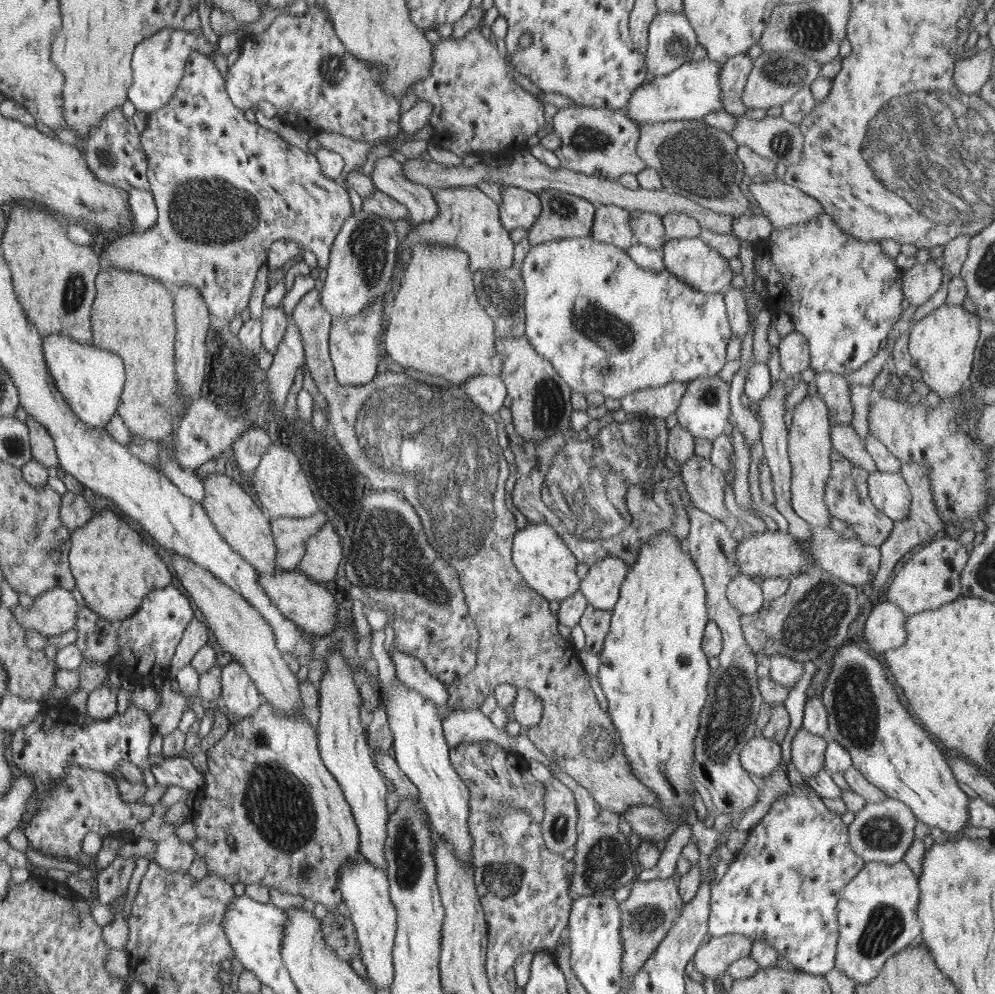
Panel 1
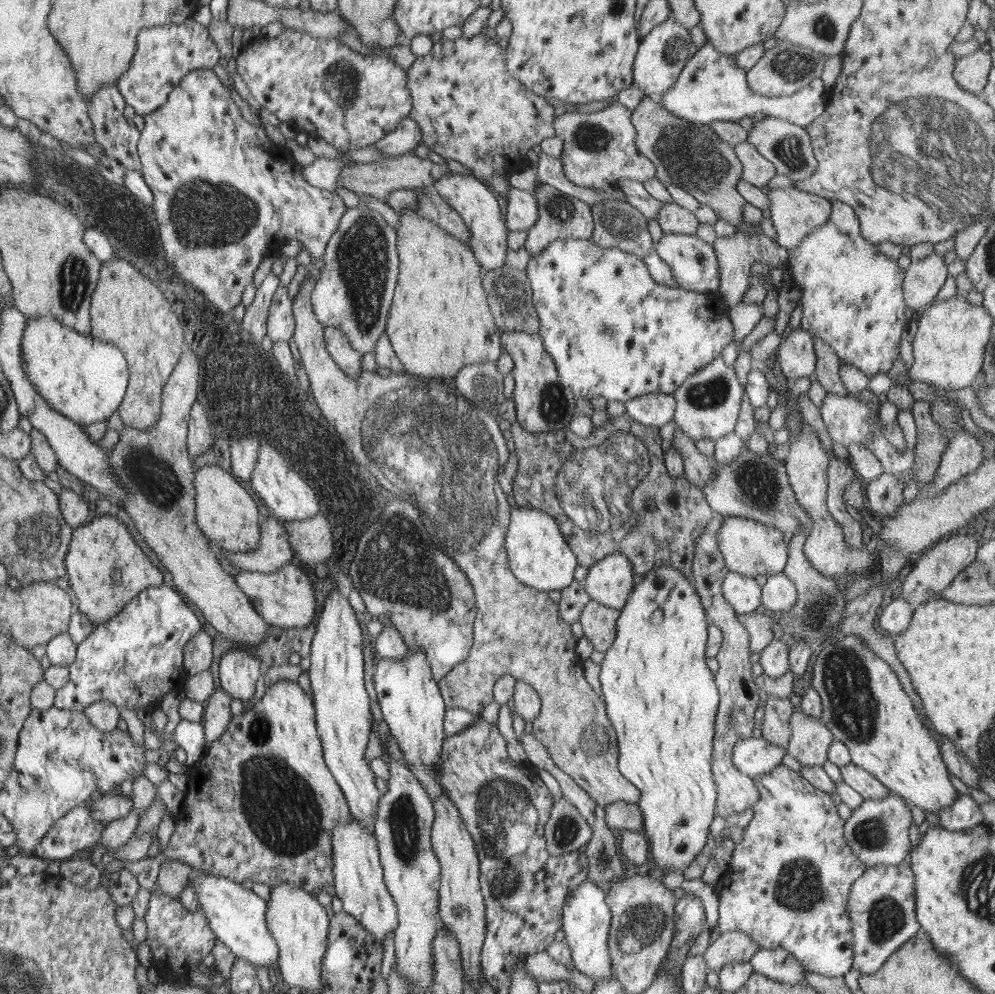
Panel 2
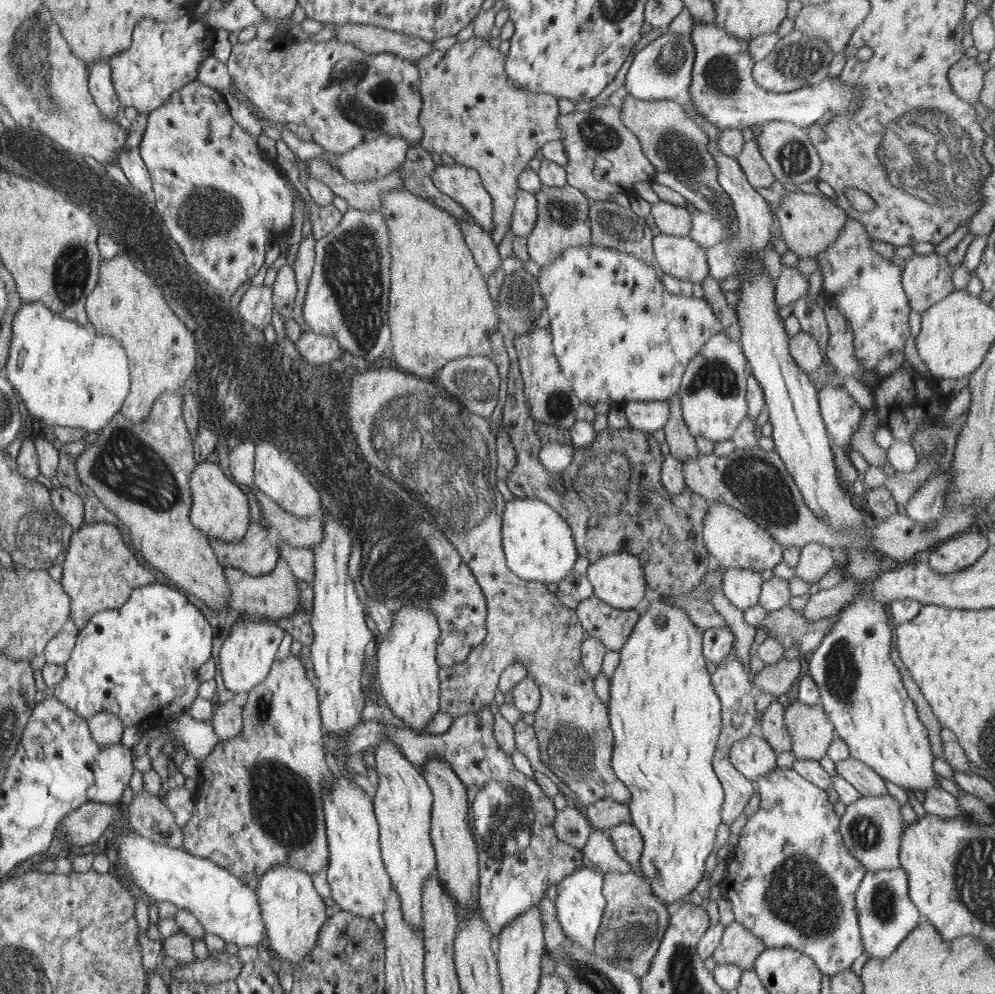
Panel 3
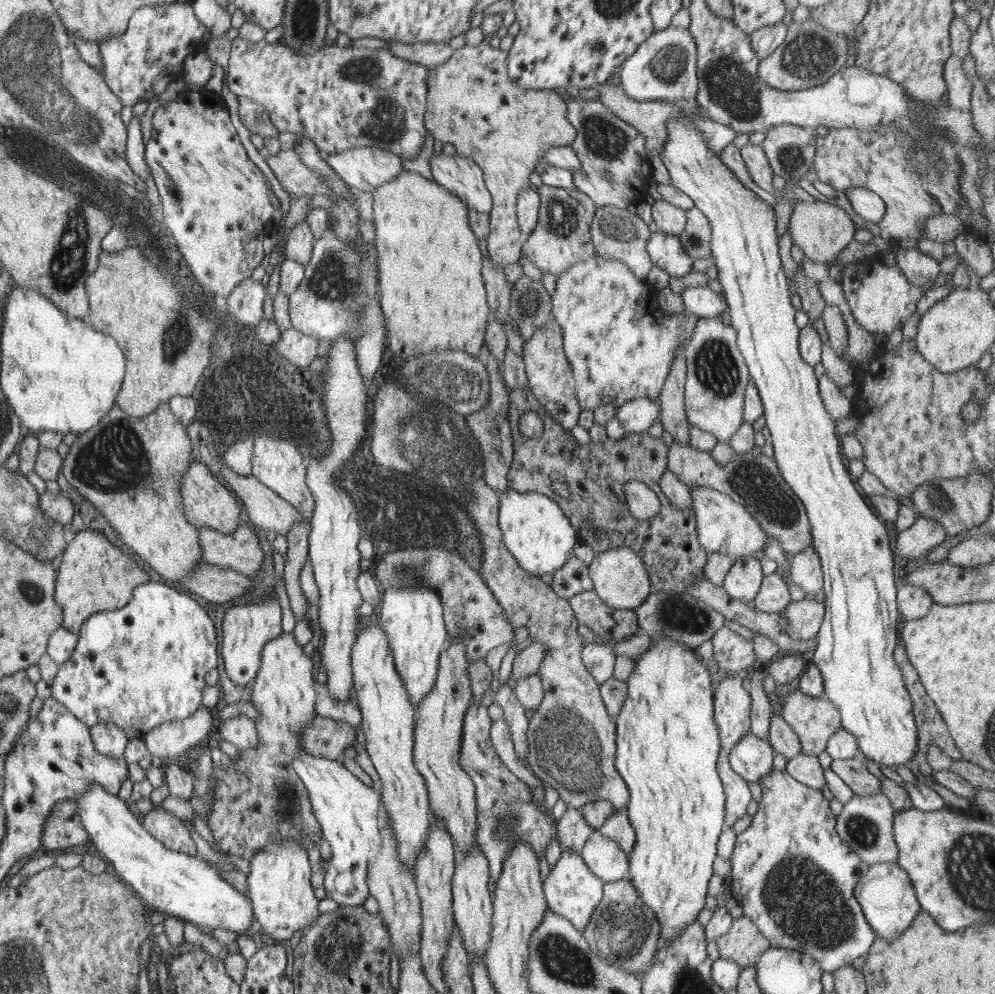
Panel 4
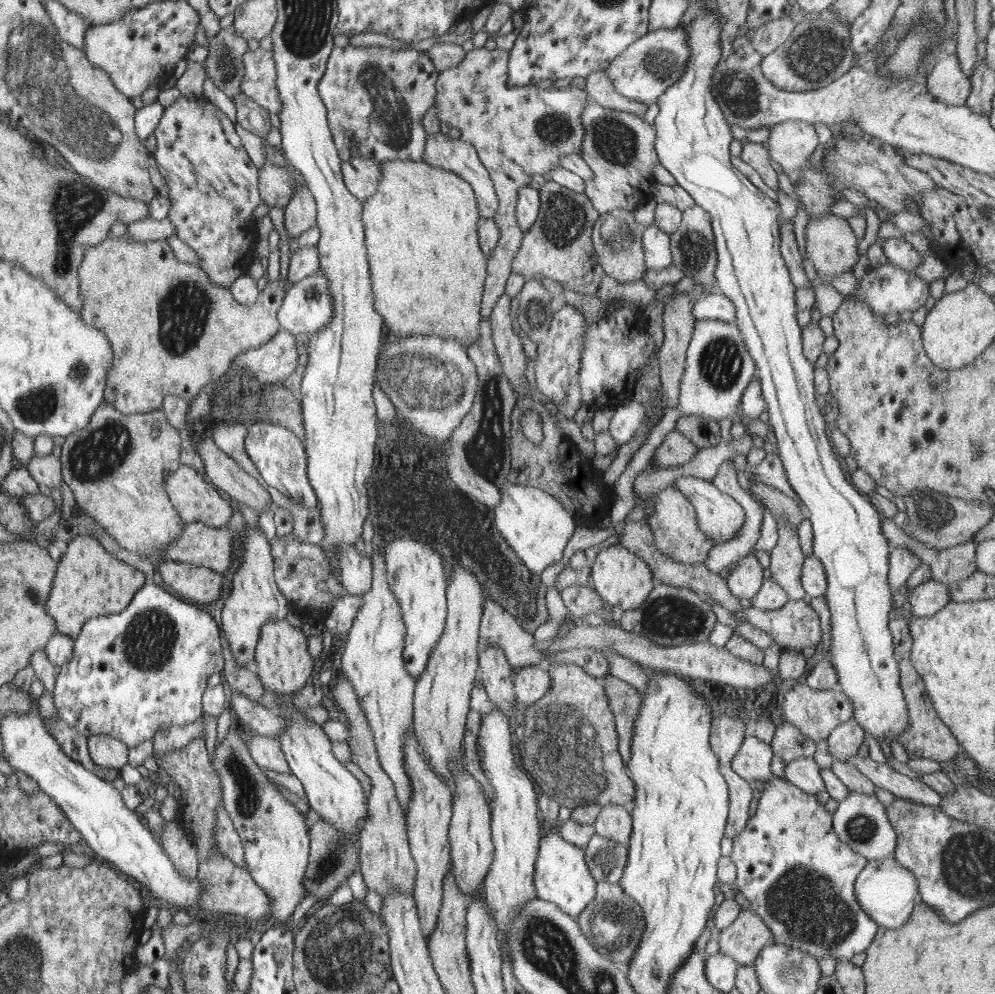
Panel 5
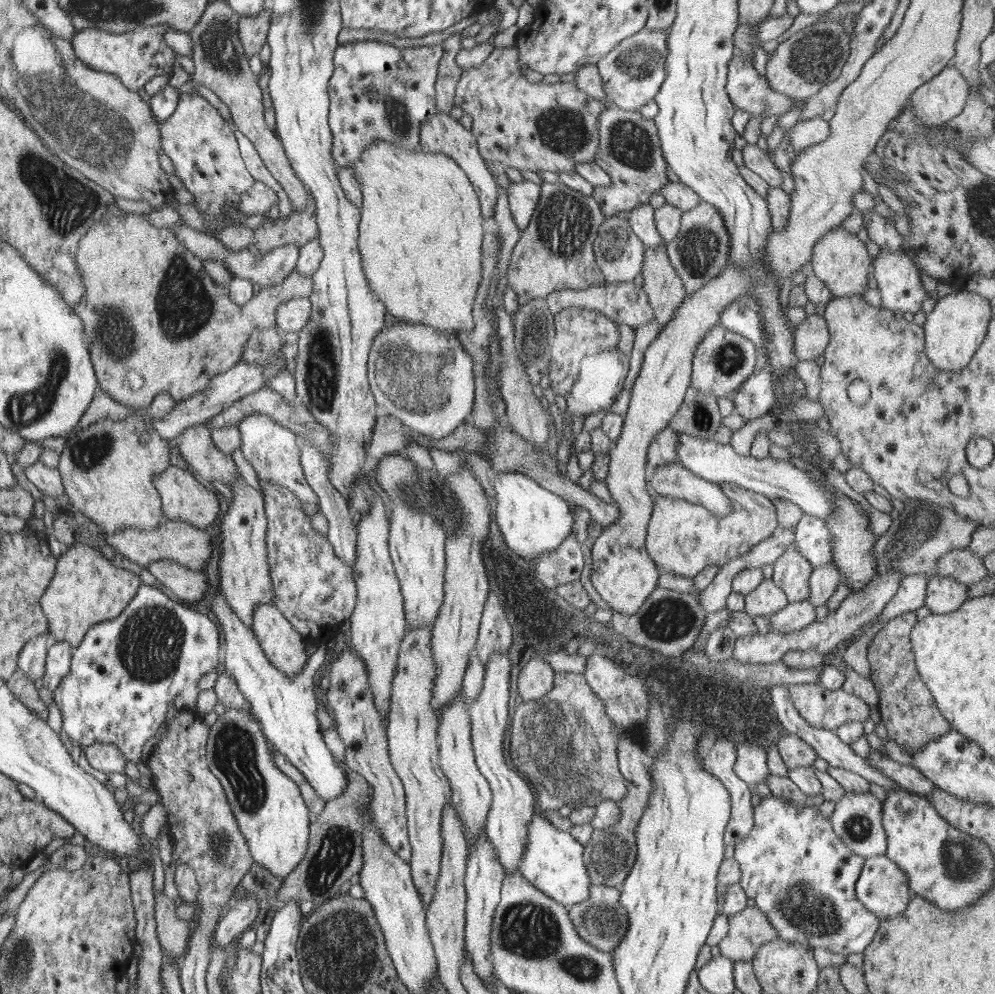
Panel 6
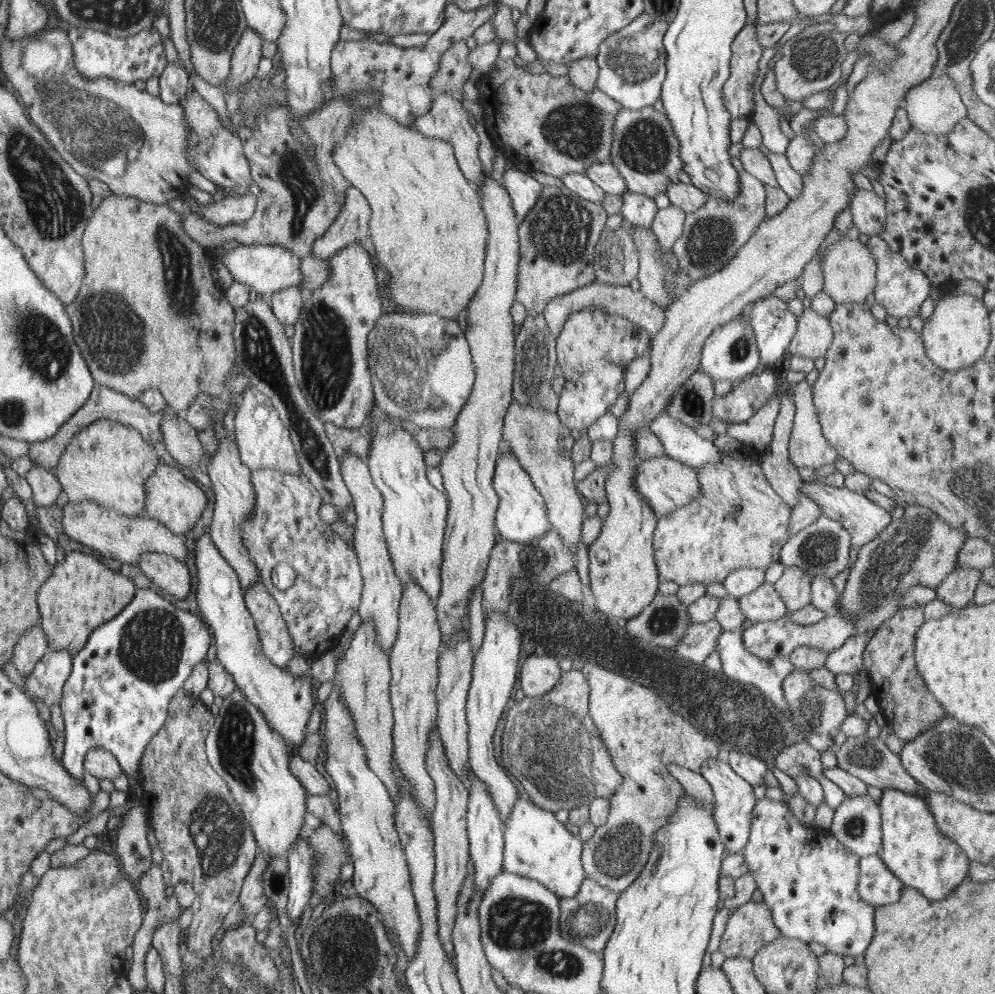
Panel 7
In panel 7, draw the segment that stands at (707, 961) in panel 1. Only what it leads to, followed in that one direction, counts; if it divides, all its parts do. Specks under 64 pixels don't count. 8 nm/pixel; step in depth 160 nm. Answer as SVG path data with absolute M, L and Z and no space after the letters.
M749 900L730 911L718 950L725 958L741 957L752 961L759 948L779 936L768 906Z

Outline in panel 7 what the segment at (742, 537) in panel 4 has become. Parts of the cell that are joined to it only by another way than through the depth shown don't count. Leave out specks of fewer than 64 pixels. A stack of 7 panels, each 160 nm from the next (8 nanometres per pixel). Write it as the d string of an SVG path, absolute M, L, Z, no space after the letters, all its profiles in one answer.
M667 456L638 460L635 476L635 491L647 501L655 517L663 517L675 509L687 505L699 496L699 480L696 471Z

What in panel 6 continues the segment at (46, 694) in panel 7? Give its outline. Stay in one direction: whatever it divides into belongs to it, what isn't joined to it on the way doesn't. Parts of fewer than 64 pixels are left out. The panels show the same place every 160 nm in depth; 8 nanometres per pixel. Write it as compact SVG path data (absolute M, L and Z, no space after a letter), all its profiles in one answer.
M55 642L46 651L44 671L38 684L53 692L70 670L73 648L68 642Z

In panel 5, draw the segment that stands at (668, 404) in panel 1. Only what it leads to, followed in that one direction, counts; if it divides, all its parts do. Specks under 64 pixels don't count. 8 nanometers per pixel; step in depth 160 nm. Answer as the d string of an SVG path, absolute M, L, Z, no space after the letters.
M633 400L613 407L607 431L617 445L629 442L637 430L643 426L644 412L645 408Z

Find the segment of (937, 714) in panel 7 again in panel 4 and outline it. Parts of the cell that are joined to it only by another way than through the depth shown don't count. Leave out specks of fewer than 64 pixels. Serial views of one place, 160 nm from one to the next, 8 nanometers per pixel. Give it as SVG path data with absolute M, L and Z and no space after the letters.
M904 646L895 647L892 657L902 674L902 681L912 704L918 742L915 756L919 760L924 759L928 746L933 745L938 746L953 761L962 760L960 750L950 737L946 724L939 716L937 709L931 704L931 699L923 692L923 686L917 680L917 674L908 661Z

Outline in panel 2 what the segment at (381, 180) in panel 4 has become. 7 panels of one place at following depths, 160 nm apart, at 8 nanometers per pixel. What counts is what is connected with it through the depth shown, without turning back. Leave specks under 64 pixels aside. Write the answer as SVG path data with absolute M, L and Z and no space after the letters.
M408 116L399 121L397 128L393 129L374 146L382 157L397 157L400 154L411 153L420 144L421 132L418 124Z

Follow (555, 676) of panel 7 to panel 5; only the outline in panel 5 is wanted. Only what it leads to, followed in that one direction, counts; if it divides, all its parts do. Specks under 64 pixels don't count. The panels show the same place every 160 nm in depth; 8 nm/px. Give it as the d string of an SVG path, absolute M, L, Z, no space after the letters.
M527 665L514 671L512 685L516 701L531 705L549 690L550 676L545 666Z

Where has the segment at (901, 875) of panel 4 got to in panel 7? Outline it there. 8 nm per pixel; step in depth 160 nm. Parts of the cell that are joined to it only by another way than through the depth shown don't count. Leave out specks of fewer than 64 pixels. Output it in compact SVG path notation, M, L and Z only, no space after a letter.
M877 854L860 857L858 867L856 891L862 901L876 907L893 904L899 898L903 884Z

